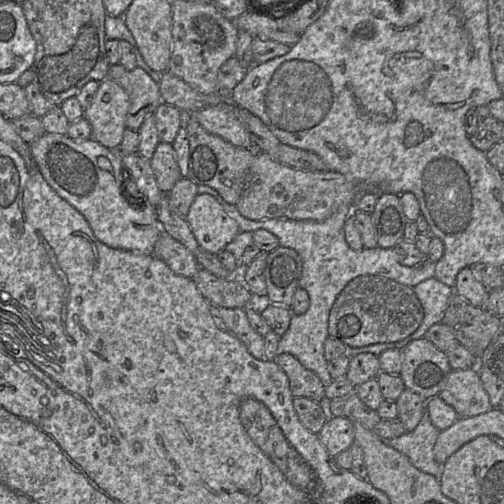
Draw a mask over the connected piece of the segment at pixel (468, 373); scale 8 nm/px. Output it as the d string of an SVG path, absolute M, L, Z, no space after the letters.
M476 368L466 370L451 370L446 382L438 394L442 400L453 407L459 417L472 417L488 412L493 408L488 394L483 388Z

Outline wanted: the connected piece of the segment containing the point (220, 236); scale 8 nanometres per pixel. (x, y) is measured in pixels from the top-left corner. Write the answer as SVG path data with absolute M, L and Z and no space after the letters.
M197 194L185 220L201 249L215 255L241 232L237 222L210 194Z

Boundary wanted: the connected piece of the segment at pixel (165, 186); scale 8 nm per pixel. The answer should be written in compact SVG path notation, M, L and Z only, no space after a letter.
M159 142L150 165L153 169L160 190L168 194L182 177L171 144Z

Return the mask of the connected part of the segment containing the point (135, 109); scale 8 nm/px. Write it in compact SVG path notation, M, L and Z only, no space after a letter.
M110 65L108 78L120 85L127 93L130 108L126 116L126 128L138 131L150 114L154 114L162 102L159 84L140 67L126 70L122 65Z

